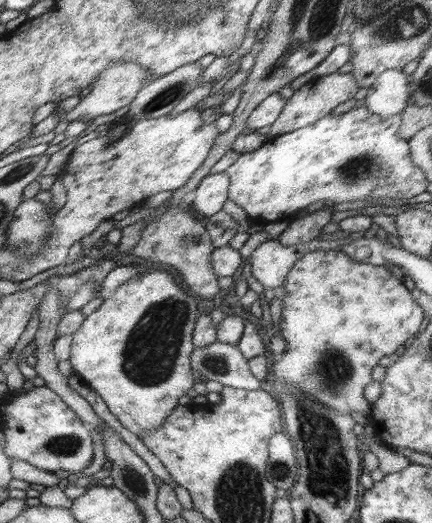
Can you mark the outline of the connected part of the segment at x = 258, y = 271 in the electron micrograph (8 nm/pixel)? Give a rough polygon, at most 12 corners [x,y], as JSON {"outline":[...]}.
{"outline":[[312,240],[285,246],[259,244],[250,256],[252,275],[264,288],[282,288],[301,256],[339,249]]}

